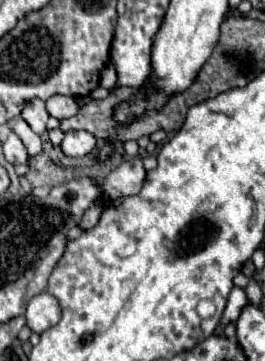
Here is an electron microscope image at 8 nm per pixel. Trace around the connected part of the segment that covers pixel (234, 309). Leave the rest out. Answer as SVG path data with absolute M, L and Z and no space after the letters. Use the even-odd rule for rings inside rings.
M233 287L231 289L231 295L229 295L229 301L227 301L227 307L223 311L223 317L221 317L221 325L217 327L217 333L221 333L225 329L227 323L235 323L241 315L241 311L249 305L249 299L247 299L247 293L245 289L239 289L239 287Z

